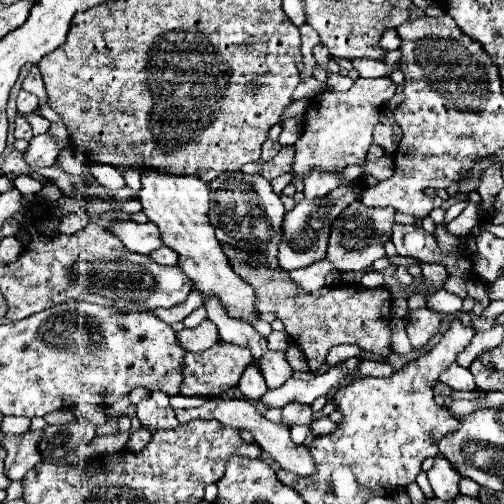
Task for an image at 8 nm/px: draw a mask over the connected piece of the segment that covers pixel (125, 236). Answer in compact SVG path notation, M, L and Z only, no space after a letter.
M115 220L107 226L107 230L115 232L115 236L123 240L125 248L137 254L151 254L163 246L159 230L151 222L137 224L131 220Z

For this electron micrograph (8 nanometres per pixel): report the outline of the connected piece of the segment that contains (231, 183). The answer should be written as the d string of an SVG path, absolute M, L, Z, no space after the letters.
M223 172L209 184L211 188L211 210L209 218L221 244L235 246L259 258L265 268L281 268L277 260L277 248L281 244L281 224L285 208L281 198L271 190L271 184L257 174Z

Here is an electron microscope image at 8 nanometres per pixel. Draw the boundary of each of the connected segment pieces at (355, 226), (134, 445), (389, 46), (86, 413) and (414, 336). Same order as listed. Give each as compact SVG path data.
M355 200L349 204L333 222L331 236L329 236L329 252L327 258L329 262L339 270L339 272L355 272L355 270L365 270L369 268L377 258L385 256L385 244L383 244L383 234L377 234L373 226L373 210Z
M139 428L139 430L135 430L131 436L129 436L129 442L127 442L127 448L131 450L131 452L141 452L147 444L149 444L149 440L151 440L151 432L147 432L145 428Z
M387 28L387 30L385 30L385 36L381 38L381 46L383 46L385 50L395 50L395 48L399 48L399 40L397 40L395 28Z
M79 406L79 408L73 408L73 412L77 418L89 418L95 428L101 428L107 422L103 406Z
M427 308L409 312L405 318L405 328L407 328L413 348L427 346L427 342L437 334L439 324L441 324L441 316Z

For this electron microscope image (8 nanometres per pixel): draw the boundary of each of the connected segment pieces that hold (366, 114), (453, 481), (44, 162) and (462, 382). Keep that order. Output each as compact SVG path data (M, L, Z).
M357 78L347 92L325 92L315 96L307 106L305 132L295 142L295 158L291 164L293 178L303 180L313 170L341 174L347 166L363 164L373 144L371 132L379 124L383 102L393 94L395 84L389 78Z
M437 456L435 466L427 472L427 478L433 486L433 492L439 500L455 500L459 494L459 474L449 466L449 462L443 456Z
M45 132L29 140L29 148L25 150L25 162L31 168L47 168L47 166L53 166L53 162L57 160L57 154L59 154L57 142Z
M451 364L439 378L443 384L451 386L453 390L465 390L465 392L473 392L477 390L477 384L473 380L473 374L467 368L461 368L459 364Z

